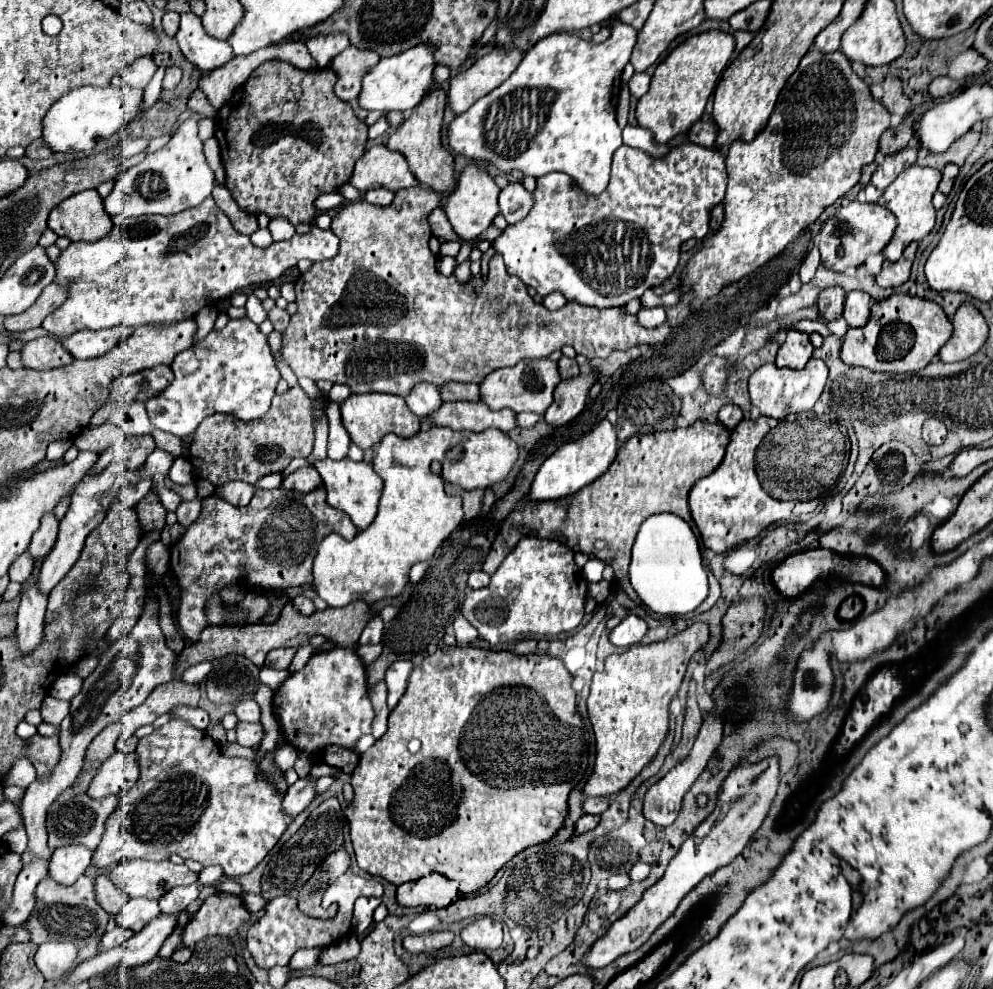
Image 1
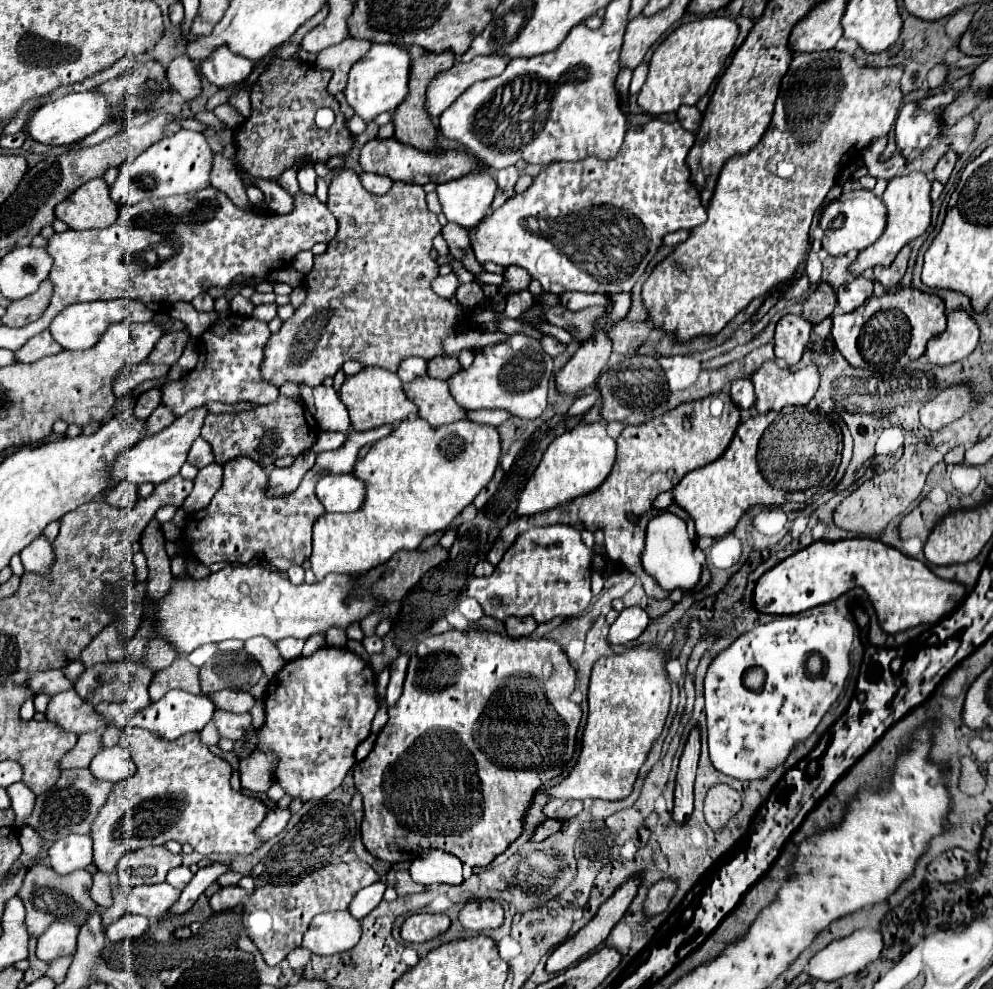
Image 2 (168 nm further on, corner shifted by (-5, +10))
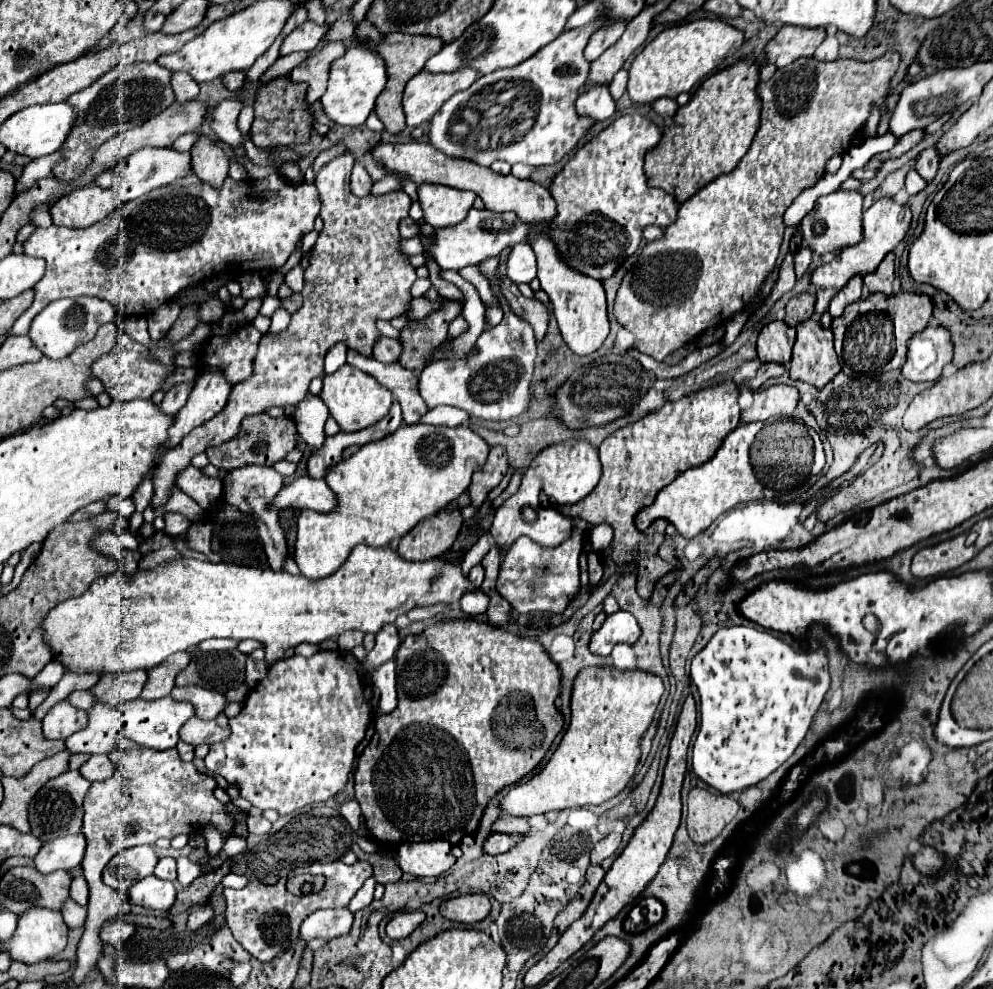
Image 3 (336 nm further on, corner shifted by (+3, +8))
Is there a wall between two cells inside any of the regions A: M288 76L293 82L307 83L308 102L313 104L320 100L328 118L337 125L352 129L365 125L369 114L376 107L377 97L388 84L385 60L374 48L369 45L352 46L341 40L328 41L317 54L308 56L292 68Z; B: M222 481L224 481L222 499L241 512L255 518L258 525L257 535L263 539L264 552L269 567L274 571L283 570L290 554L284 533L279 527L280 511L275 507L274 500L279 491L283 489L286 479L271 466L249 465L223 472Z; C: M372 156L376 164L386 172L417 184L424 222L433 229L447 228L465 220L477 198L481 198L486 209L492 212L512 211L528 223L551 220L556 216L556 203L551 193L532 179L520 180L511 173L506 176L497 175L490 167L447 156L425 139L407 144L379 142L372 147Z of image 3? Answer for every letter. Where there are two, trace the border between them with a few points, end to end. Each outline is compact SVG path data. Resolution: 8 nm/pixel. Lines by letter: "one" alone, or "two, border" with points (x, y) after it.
A: two, border (348, 44), (346, 51), (331, 65), (328, 71), (328, 82), (320, 99)
B: one
C: two, border (418, 186), (421, 183), (427, 182), (441, 183), (446, 186), (470, 190), (478, 197)

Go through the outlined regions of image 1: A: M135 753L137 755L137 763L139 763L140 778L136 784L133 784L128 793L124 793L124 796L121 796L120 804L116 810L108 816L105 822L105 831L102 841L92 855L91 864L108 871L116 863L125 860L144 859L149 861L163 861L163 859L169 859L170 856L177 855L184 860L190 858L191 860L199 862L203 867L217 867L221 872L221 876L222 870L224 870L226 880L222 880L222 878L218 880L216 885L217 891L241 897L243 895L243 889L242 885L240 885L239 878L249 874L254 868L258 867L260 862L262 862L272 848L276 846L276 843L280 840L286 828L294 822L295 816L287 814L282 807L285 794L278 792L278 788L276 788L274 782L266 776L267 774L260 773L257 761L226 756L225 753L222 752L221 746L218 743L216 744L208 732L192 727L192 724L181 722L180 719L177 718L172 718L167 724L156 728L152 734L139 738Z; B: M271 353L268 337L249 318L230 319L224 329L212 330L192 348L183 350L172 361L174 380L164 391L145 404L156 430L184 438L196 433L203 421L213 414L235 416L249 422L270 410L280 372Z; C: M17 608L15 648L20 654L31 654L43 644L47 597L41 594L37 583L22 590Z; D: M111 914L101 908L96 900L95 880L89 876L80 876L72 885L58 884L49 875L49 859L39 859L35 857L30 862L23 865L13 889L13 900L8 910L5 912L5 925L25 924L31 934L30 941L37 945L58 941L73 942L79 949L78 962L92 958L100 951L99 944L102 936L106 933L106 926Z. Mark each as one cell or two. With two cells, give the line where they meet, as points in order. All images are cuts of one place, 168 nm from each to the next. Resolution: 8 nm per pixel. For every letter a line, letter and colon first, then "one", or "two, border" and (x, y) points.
A: one
B: one
C: one
D: two, border (49, 875), (46, 875), (36, 885), (33, 910), (25, 923)

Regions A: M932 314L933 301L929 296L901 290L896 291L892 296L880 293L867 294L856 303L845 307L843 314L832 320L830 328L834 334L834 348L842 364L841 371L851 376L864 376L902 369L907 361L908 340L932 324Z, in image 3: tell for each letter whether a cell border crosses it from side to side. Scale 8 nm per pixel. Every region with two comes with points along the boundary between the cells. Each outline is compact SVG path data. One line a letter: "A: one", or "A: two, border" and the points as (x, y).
A: one

